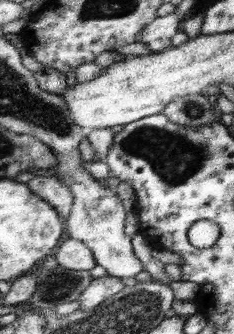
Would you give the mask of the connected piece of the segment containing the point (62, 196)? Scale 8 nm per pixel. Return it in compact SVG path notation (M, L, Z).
M35 175L26 186L42 200L45 200L65 220L73 208L73 194L70 188L54 176Z

